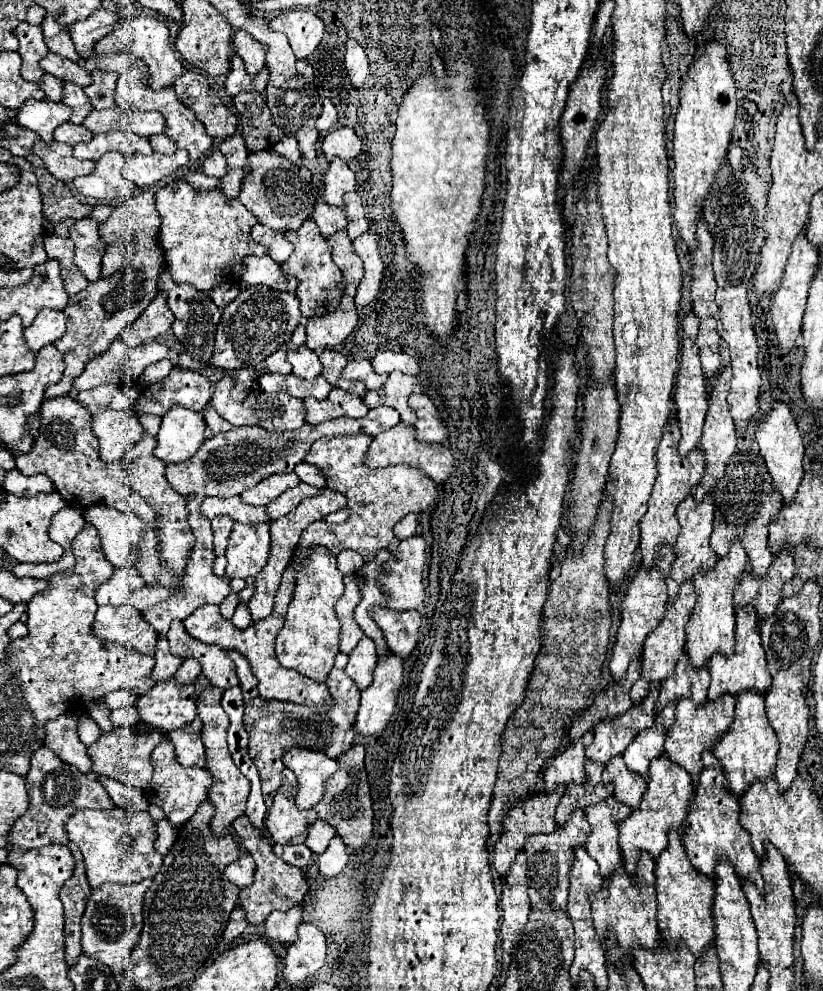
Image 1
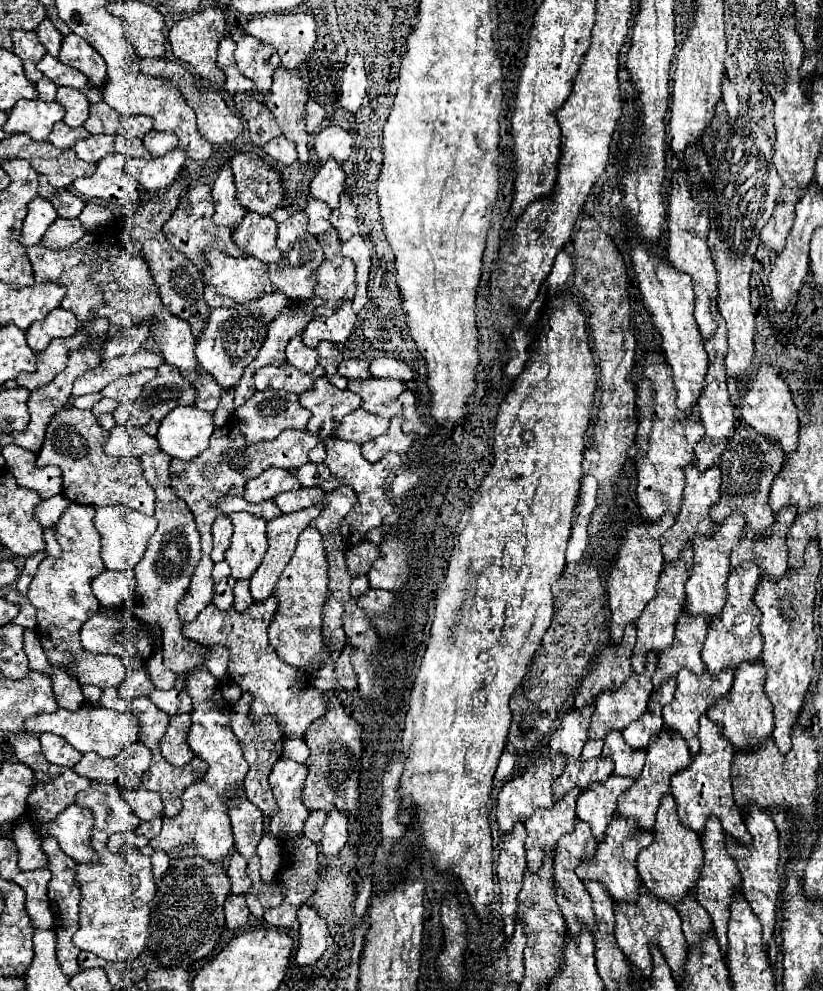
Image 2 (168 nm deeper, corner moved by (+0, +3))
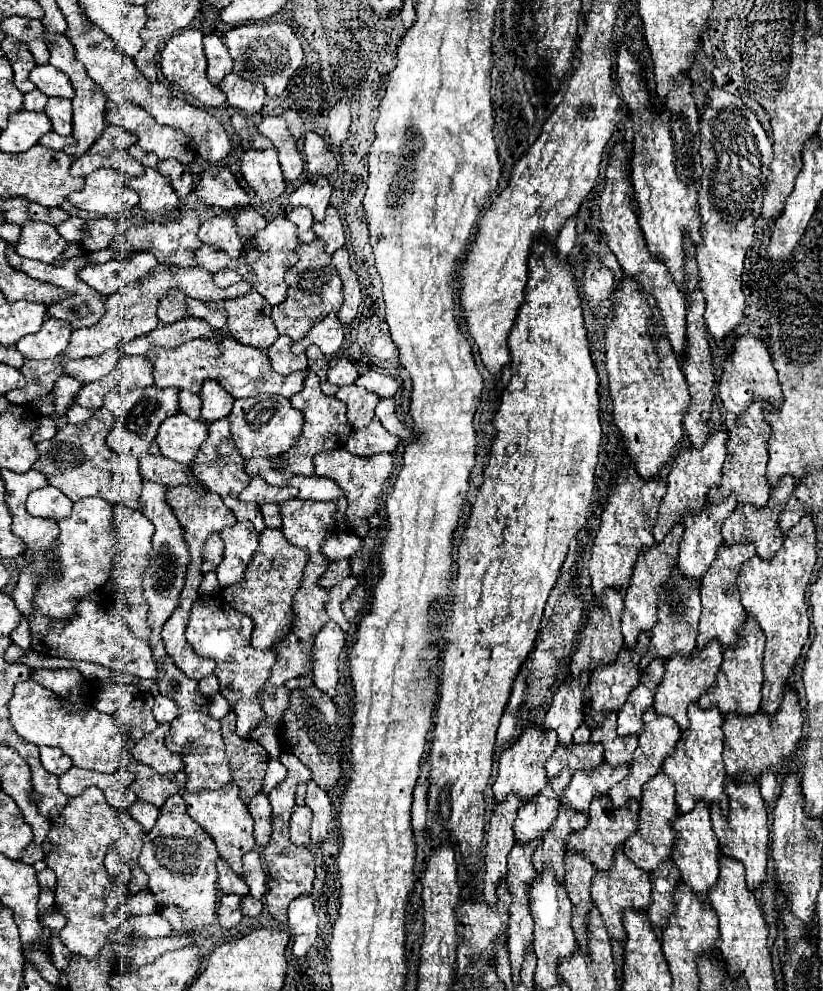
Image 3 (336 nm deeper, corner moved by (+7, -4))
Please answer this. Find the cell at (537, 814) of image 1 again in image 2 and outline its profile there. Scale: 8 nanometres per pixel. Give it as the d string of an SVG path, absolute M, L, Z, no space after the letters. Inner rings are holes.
M556 757L554 761L550 759L538 759L532 761L518 777L510 779L500 795L498 795L498 809L496 809L496 817L498 817L498 831L502 835L508 835L512 831L512 827L516 825L516 821L526 821L536 809L550 809L554 805L554 797L552 797L552 783L556 781L556 777L560 777L560 773L564 771L564 757Z

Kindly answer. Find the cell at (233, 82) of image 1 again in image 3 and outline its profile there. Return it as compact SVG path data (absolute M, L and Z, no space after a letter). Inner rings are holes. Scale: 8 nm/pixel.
M207 34L203 38L203 50L207 56L207 78L217 86L231 72L233 60L221 38L215 34Z

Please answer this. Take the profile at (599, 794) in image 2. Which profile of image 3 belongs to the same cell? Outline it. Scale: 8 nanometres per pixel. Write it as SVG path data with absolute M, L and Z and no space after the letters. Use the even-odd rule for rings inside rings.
M601 764L601 768L595 770L581 770L573 772L573 778L569 786L565 788L563 802L573 806L575 810L589 814L589 804L595 794L607 794L613 784L623 780L629 772L627 764L621 764L617 768L609 768L609 764Z

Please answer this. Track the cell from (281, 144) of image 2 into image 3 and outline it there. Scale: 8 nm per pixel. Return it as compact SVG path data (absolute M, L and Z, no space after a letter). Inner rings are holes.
M275 148L243 152L241 174L263 202L269 202L271 198L279 196L285 188Z

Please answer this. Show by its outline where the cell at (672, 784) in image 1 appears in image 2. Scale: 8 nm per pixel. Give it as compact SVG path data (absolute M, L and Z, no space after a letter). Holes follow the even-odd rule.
M662 731L660 735L656 735L646 749L646 765L642 769L642 775L618 799L620 817L634 821L636 829L640 829L640 831L654 833L656 811L658 811L660 799L670 793L672 775L680 773L680 769L686 769L690 765L690 761L692 761L692 757L690 757L690 751L688 751L688 745L684 743L684 739L680 739L676 733L670 733L670 731Z

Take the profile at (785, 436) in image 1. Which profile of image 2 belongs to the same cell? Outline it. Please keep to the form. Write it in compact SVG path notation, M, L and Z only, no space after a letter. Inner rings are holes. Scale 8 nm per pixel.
M762 365L762 369L758 369L758 373L748 381L746 385L746 395L740 403L740 413L744 417L744 421L762 437L766 437L772 445L780 447L784 451L784 455L792 455L792 451L796 451L798 447L798 431L800 431L800 423L798 423L798 409L792 401L790 389L784 383L784 379L770 367L770 365Z

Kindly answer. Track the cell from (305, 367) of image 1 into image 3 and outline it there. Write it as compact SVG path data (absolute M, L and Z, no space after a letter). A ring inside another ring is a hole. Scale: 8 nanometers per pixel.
M279 336L279 340L267 350L267 356L269 356L273 370L277 374L285 376L285 374L307 368L307 356L305 354L293 354L291 344L293 344L293 340L289 336Z

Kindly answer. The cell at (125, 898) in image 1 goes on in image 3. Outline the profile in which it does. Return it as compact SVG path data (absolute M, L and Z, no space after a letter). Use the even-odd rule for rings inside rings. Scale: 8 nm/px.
M91 786L81 796L69 800L57 820L51 820L51 830L45 838L45 842L53 844L53 850L45 854L45 864L57 874L55 904L67 918L67 924L59 932L59 940L73 954L81 954L89 960L95 960L99 950L109 944L109 932L129 918L125 914L117 914L125 896L113 888L103 866L103 838L116 840L121 834L123 826L115 810L105 800L103 792Z

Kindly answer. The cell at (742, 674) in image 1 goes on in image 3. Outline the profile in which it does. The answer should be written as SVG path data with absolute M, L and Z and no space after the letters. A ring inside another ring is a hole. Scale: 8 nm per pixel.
M743 540L741 544L723 544L713 560L713 566L709 568L709 572L701 578L701 618L699 618L699 634L697 634L697 648L705 648L707 642L711 640L719 640L723 648L729 648L737 642L737 634L747 618L747 612L741 604L739 598L739 590L735 584L735 578L739 574L739 568L743 566L743 562L747 562L749 558L755 556L755 548L753 544L749 544L749 540Z

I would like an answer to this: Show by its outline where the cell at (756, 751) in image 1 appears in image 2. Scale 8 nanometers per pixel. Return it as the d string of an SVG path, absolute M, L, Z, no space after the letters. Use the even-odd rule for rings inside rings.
M744 663L734 671L734 685L732 691L718 701L714 707L708 709L706 717L720 725L722 739L730 741L730 745L736 751L748 751L760 741L768 741L774 729L774 711L772 703L768 701L764 693L764 681L766 681L766 669L762 663Z

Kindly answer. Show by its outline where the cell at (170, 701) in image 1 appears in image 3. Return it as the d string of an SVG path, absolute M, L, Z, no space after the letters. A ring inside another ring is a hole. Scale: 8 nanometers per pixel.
M161 694L155 696L153 714L155 714L155 720L157 720L159 724L171 722L173 718L177 718L177 712L179 712L179 708L177 708L177 704L173 704L173 700L169 700L169 698L161 696Z

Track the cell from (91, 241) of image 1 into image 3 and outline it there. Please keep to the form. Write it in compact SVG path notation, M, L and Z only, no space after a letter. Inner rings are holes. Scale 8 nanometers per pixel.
M29 220L25 226L21 226L21 238L15 250L23 258L33 258L51 264L65 248L67 242L57 234L55 226Z

